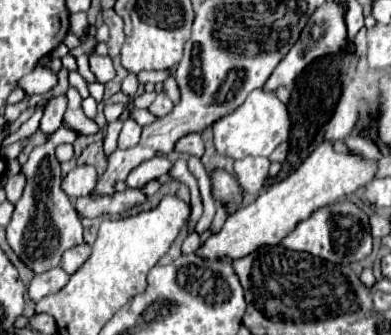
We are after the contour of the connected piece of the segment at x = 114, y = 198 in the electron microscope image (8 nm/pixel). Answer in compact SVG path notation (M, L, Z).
M125 189L123 193L113 195L87 195L75 199L75 209L81 217L101 217L101 215L121 215L123 211L143 203L147 197L141 193L141 189Z

